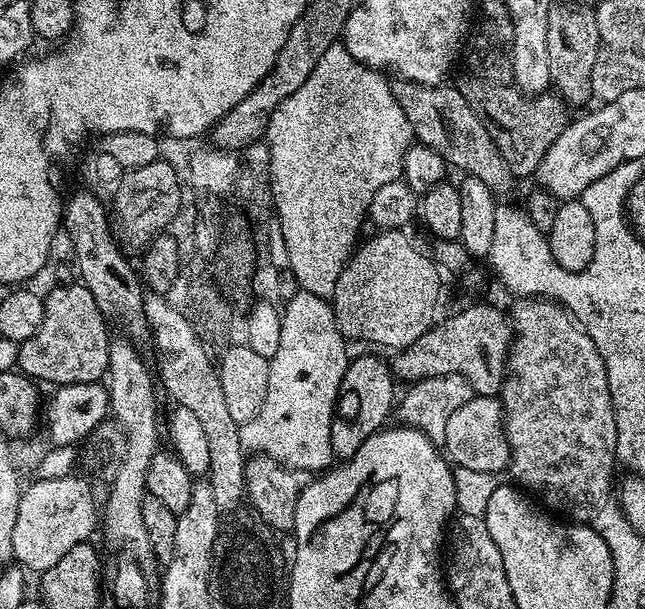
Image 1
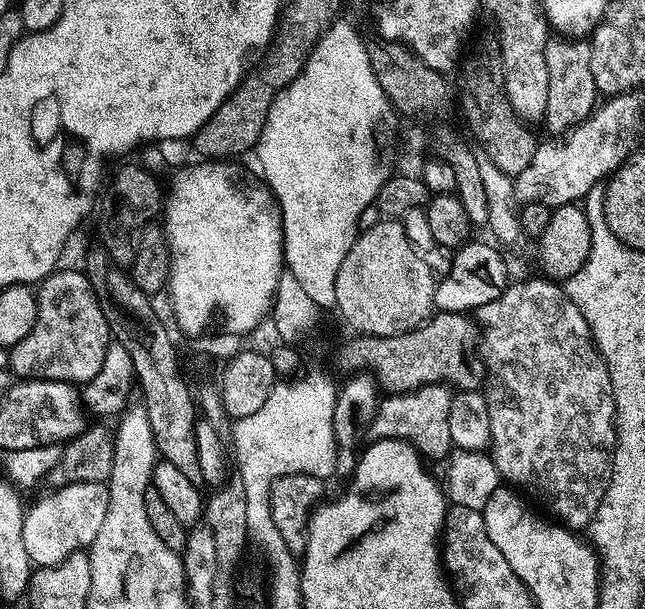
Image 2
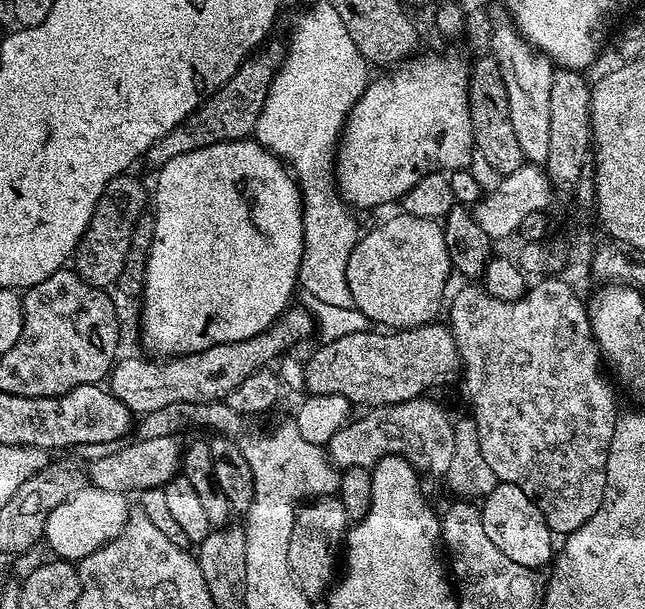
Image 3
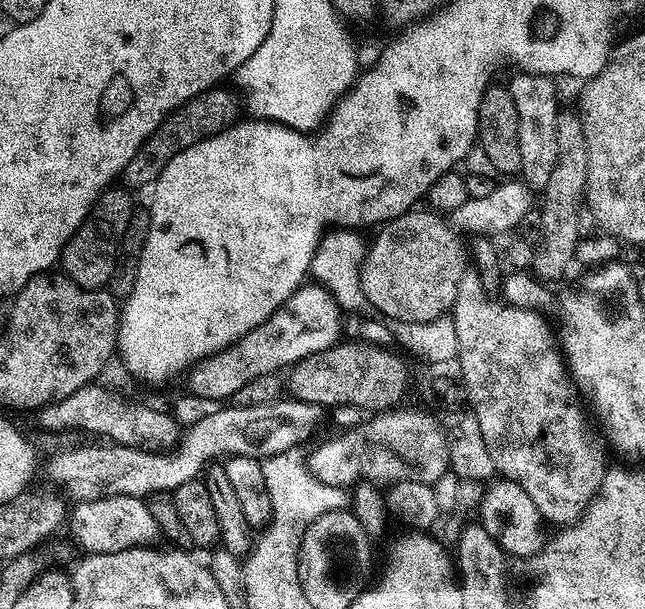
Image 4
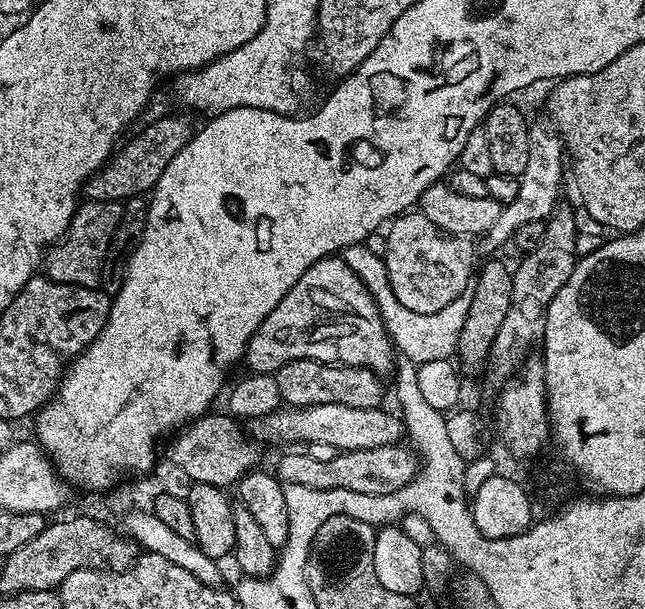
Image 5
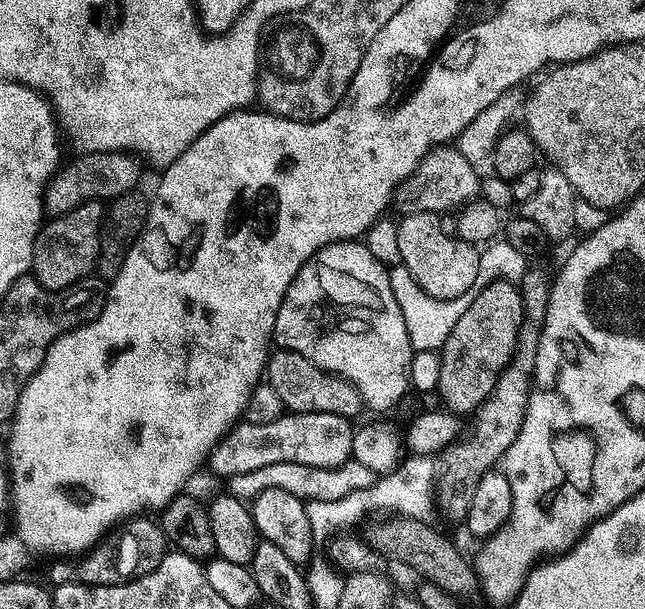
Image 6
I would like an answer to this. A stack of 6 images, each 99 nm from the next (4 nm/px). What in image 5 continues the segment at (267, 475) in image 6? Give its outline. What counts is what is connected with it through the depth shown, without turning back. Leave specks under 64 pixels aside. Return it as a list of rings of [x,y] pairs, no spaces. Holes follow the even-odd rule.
[[[378,446],[366,450],[353,452],[340,452],[332,454],[329,460],[319,460],[311,456],[311,451],[288,452],[277,462],[274,472],[284,484],[297,484],[298,486],[314,486],[314,490],[354,490],[358,494],[381,496],[394,494],[409,484],[418,471],[418,460],[404,449],[404,446]]]

